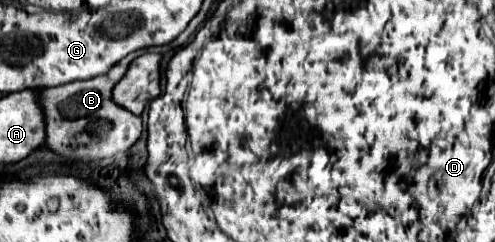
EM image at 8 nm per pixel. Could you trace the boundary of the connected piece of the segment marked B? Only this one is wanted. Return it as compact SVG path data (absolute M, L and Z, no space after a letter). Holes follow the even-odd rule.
M130 54L118 62L108 74L100 78L80 80L80 82L68 82L64 86L48 88L42 94L42 106L46 112L46 146L58 152L66 158L112 158L116 154L128 152L142 134L142 118L124 110L122 106L116 106L112 102L112 86L120 82L124 72L128 70L132 58ZM110 126L108 132L102 128Z

